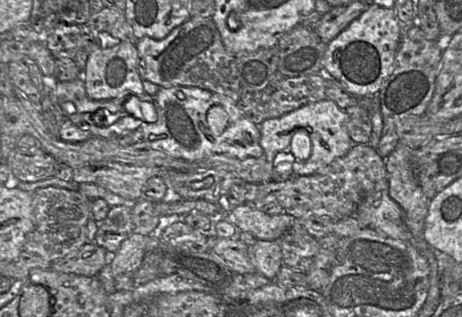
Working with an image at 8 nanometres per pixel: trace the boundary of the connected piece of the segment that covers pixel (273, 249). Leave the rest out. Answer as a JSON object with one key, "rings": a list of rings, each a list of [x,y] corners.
{"rings":[[[257,240],[248,246],[249,258],[257,273],[275,280],[282,266],[282,252],[279,240]]]}

